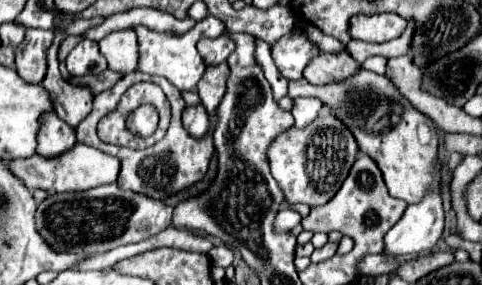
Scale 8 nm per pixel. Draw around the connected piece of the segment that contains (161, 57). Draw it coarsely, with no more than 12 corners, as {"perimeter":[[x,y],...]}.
{"perimeter":[[206,16],[184,36],[134,28],[136,72],[196,90],[206,64],[202,36],[222,36],[224,22]]}

